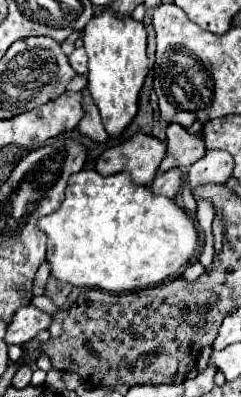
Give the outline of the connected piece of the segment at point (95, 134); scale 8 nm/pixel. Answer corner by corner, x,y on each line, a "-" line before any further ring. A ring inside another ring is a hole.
84,87
82,93
84,93
86,103
84,103
84,117
80,119
78,129
80,129
80,133
88,135
92,141
106,143
106,141
108,141
108,133
104,131
104,125
102,125
100,115
98,115
98,107
94,105
94,101
92,101
92,97
90,97
88,87

